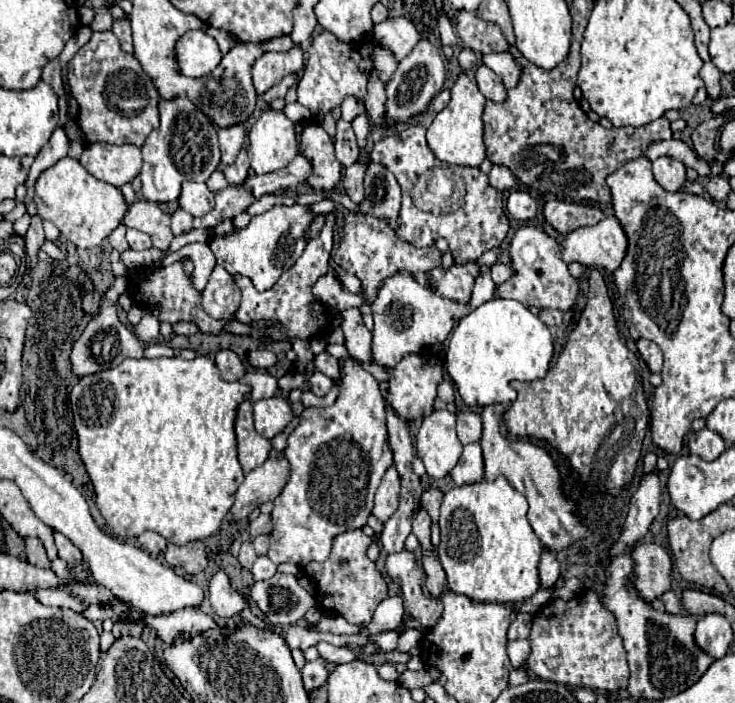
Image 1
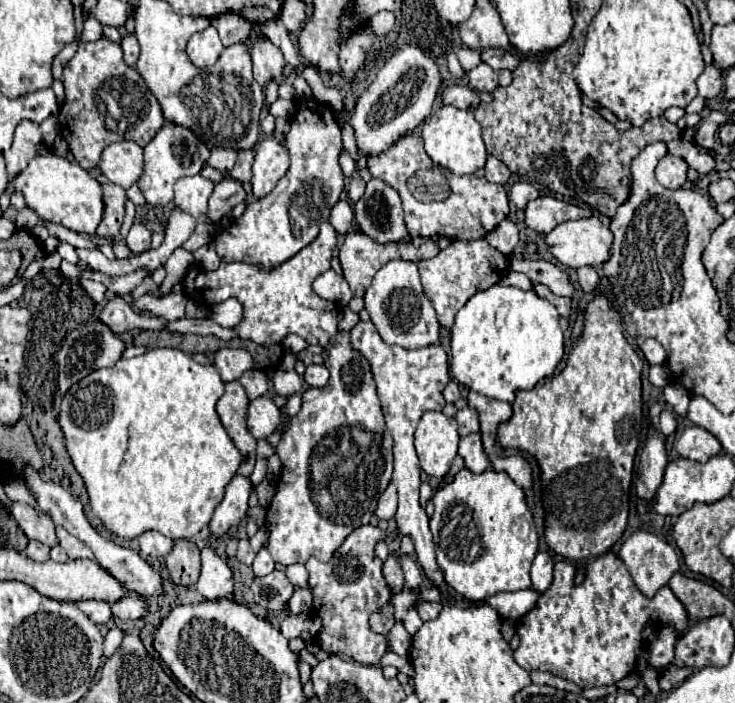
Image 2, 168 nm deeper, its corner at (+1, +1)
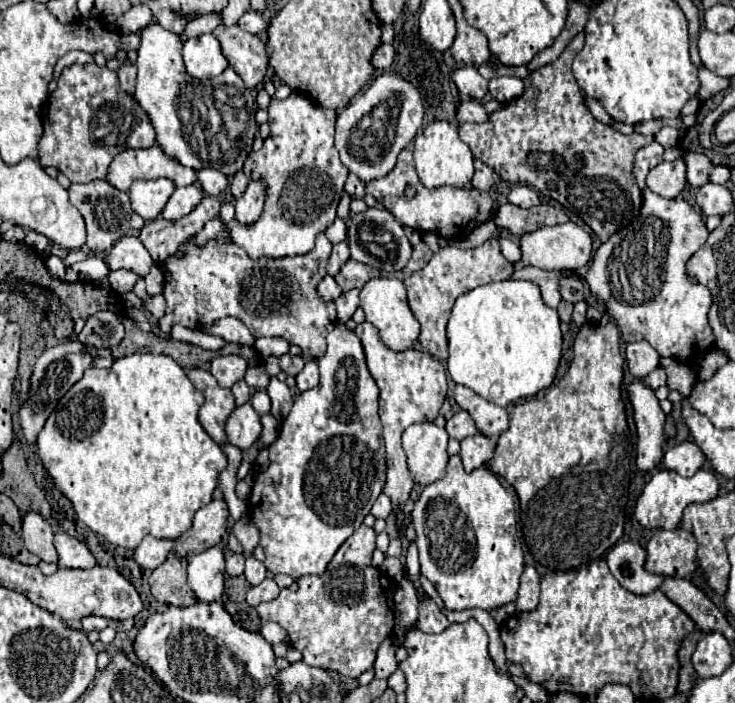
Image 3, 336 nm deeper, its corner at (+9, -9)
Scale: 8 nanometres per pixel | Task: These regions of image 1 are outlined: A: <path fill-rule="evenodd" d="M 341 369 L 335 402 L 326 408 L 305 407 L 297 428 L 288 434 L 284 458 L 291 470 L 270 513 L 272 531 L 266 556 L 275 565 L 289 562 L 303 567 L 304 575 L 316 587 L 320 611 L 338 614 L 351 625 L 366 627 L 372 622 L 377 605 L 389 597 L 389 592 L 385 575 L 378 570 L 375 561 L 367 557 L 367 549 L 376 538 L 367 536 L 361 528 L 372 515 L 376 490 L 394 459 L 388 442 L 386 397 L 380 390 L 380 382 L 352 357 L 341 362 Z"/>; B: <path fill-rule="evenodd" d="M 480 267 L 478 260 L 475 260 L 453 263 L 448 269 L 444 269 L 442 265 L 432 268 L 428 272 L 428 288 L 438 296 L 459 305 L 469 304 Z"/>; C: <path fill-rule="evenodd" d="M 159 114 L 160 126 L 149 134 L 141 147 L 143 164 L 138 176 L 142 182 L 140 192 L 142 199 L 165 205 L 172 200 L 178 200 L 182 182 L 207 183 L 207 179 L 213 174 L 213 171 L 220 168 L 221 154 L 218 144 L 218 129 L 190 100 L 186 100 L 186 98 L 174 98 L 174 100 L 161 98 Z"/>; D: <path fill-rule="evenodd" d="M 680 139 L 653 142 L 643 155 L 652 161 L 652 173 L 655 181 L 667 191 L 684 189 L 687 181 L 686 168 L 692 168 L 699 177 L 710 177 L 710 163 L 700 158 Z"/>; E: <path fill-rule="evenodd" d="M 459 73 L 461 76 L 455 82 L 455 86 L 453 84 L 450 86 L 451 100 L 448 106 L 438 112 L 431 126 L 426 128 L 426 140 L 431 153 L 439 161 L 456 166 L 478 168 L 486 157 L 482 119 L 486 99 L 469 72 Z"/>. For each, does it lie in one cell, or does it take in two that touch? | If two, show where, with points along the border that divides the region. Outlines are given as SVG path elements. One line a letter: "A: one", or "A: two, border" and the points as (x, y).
A: two, border (360, 529), (339, 533), (322, 561), (312, 560), (304, 567)
B: one
C: one
D: two, border (652, 161), (656, 157), (666, 155), (678, 159), (686, 167)
E: one

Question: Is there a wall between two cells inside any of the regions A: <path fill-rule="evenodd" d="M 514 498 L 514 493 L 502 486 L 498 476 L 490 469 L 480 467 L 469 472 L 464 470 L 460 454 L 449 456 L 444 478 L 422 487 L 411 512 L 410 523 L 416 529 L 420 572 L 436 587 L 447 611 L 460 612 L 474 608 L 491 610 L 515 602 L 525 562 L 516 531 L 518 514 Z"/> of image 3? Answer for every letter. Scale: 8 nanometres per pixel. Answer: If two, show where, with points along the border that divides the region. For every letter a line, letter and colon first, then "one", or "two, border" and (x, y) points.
A: one

